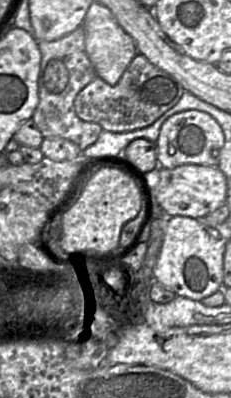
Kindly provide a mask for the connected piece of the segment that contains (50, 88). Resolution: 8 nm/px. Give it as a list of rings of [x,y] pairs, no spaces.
[[[82,26],[70,34],[54,41],[38,41],[41,64],[38,79],[39,103],[32,120],[44,138],[60,137],[77,144],[83,151],[94,144],[102,127],[81,120],[75,112],[77,94],[97,77],[96,71],[85,50],[85,31]]]

